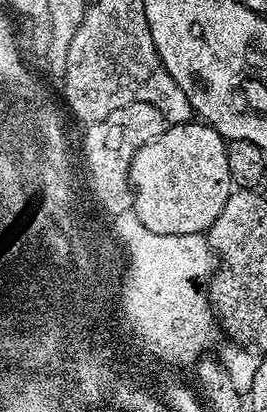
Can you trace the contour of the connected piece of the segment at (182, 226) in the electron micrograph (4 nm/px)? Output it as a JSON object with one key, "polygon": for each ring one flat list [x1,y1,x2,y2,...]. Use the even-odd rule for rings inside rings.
{"polygon":[[187,123,170,125,158,137,144,143,130,161,130,186,134,191,133,211,148,227,148,231,156,231,156,235,192,235,205,234,220,219,220,211,224,211,224,203,228,203,232,192,232,182,228,171,228,155,226,154,226,138,205,123]]}

